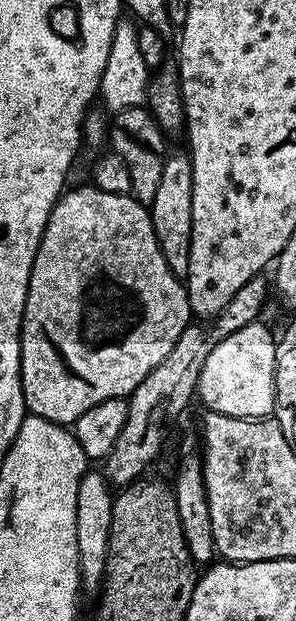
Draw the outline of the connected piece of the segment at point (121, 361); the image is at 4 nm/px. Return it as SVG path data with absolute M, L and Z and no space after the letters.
M86 184L79 190L67 189L62 197L55 202L52 212L48 216L48 224L44 228L44 236L40 240L40 248L36 252L36 260L32 264L32 276L28 284L28 296L24 304L22 317L22 391L26 401L26 409L31 414L40 416L44 420L52 420L56 424L67 428L73 427L74 422L88 408L96 408L104 400L113 398L129 399L133 390L138 387L140 380L172 352L172 344L180 340L180 332L190 325L192 311L190 301L186 295L183 279L177 278L168 268L168 260L164 260L164 252L156 240L156 232L152 228L149 209L139 202L133 194L117 194L97 190L92 184Z

